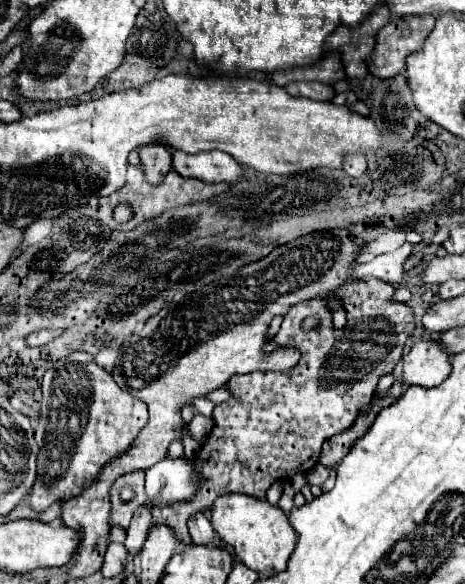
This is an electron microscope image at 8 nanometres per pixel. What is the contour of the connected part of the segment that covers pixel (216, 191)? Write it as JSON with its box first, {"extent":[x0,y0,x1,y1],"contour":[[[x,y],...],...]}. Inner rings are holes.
{"extent":[97,150,231,232],"contour":[[[133,150],[133,152],[129,154],[129,162],[127,162],[127,184],[125,184],[121,190],[117,190],[115,194],[99,198],[97,216],[99,216],[99,220],[101,220],[105,226],[109,226],[111,230],[125,230],[125,232],[129,232],[129,230],[133,230],[137,224],[141,224],[141,222],[145,222],[145,220],[149,220],[149,218],[153,218],[153,216],[157,216],[157,214],[163,214],[163,212],[169,210],[169,208],[177,208],[177,206],[187,206],[187,204],[211,200],[213,196],[219,196],[219,194],[223,194],[223,192],[227,192],[229,188],[231,188],[231,184],[225,184],[225,182],[207,184],[205,180],[199,180],[199,178],[181,176],[177,170],[171,170],[171,172],[163,178],[161,184],[149,184],[147,178],[145,178],[143,166],[141,166],[141,162],[139,162],[139,154],[137,154],[137,150]],[[123,202],[127,202],[127,204],[133,206],[135,218],[133,218],[131,222],[127,222],[127,224],[117,224],[117,222],[111,220],[111,212],[113,212],[113,208],[115,208],[117,204],[123,204]]]}

